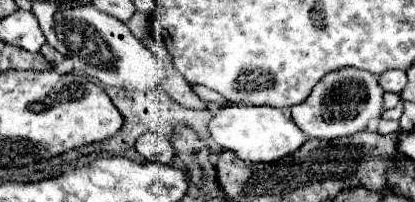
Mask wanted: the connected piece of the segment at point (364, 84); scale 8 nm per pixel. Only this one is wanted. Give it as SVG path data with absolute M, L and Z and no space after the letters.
M343 67L341 71L331 71L325 75L305 103L291 107L293 121L307 137L315 139L339 139L349 137L357 131L367 129L367 123L371 119L379 119L383 115L383 93L381 85L377 83L375 75L369 75L369 71L361 71L355 67Z

